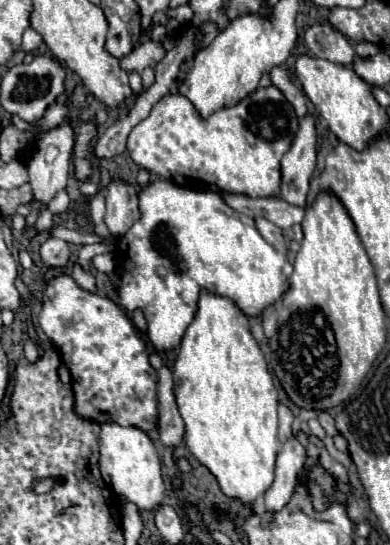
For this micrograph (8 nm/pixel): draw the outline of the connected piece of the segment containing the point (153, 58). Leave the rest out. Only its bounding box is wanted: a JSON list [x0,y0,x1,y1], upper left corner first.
[120,40,166,72]

